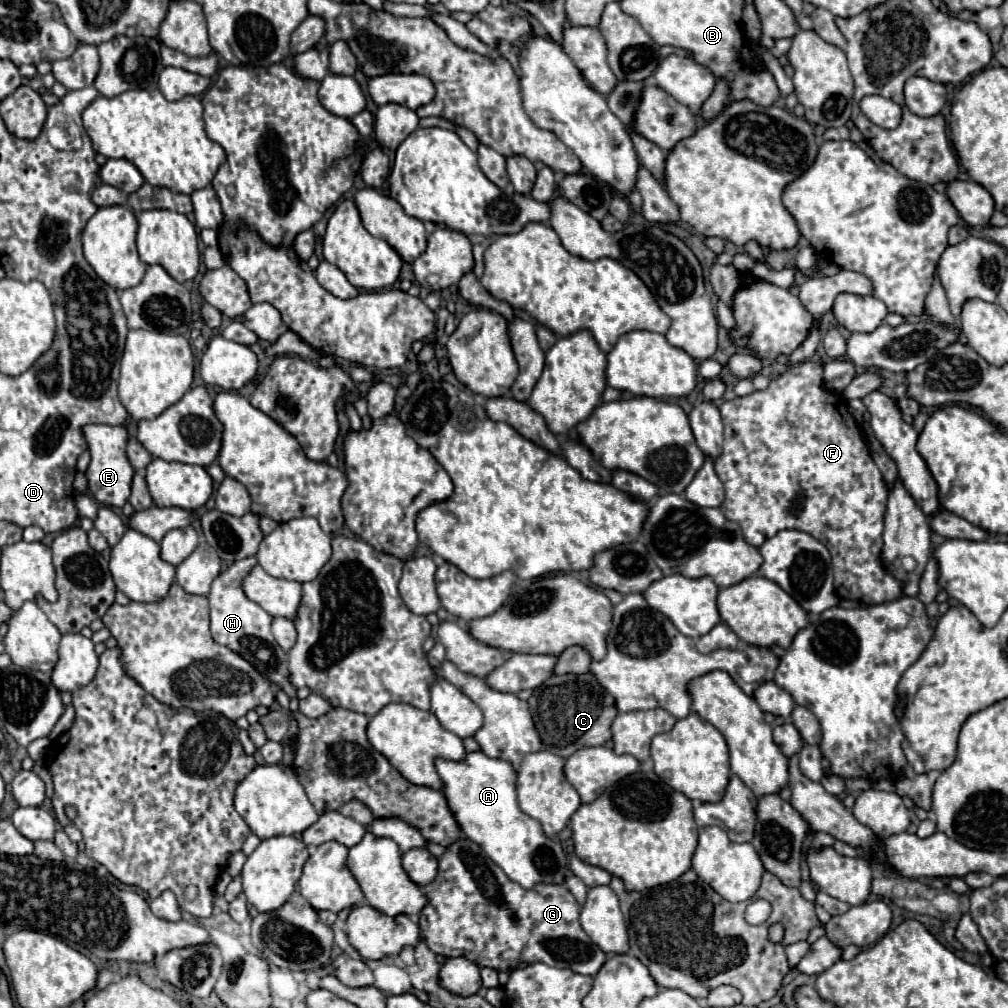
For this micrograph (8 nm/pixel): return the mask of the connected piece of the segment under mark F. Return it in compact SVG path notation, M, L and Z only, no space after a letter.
M804 361L770 381L768 389L724 401L720 405L720 415L724 423L724 447L722 455L714 461L714 469L724 483L720 511L726 519L742 527L744 539L760 547L766 537L786 527L806 531L820 543L826 543L832 555L834 589L838 597L868 605L880 605L902 597L902 583L898 583L880 561L888 487L868 453L856 421L846 409L846 401L824 389L822 363Z

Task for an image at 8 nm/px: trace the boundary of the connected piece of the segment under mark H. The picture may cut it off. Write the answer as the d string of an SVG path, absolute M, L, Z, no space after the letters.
M256 557L240 559L228 571L218 575L218 579L214 579L214 583L212 583L214 589L208 595L208 603L210 603L210 631L212 631L212 637L214 637L216 643L220 643L220 645L232 649L234 653L238 653L240 657L244 657L272 685L276 685L278 689L282 689L290 697L294 697L296 693L294 693L294 689L290 687L290 681L288 681L286 653L276 643L276 639L274 639L274 635L270 631L270 619L272 617L260 605L252 603L244 595L244 591L242 591L242 579L250 571L250 567L254 567L254 565L256 565Z

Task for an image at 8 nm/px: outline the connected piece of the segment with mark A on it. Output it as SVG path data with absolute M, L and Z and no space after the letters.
M472 751L466 753L464 759L460 761L446 761L446 759L436 759L436 771L442 779L442 793L448 801L448 807L458 821L460 829L466 833L468 839L480 845L480 849L518 885L530 889L534 883L564 883L564 875L568 871L568 859L562 849L562 845L554 839L548 839L536 819L526 815L516 801L516 791L514 791L514 775L516 771L512 769L510 761L504 759L492 759L486 757L482 751Z

